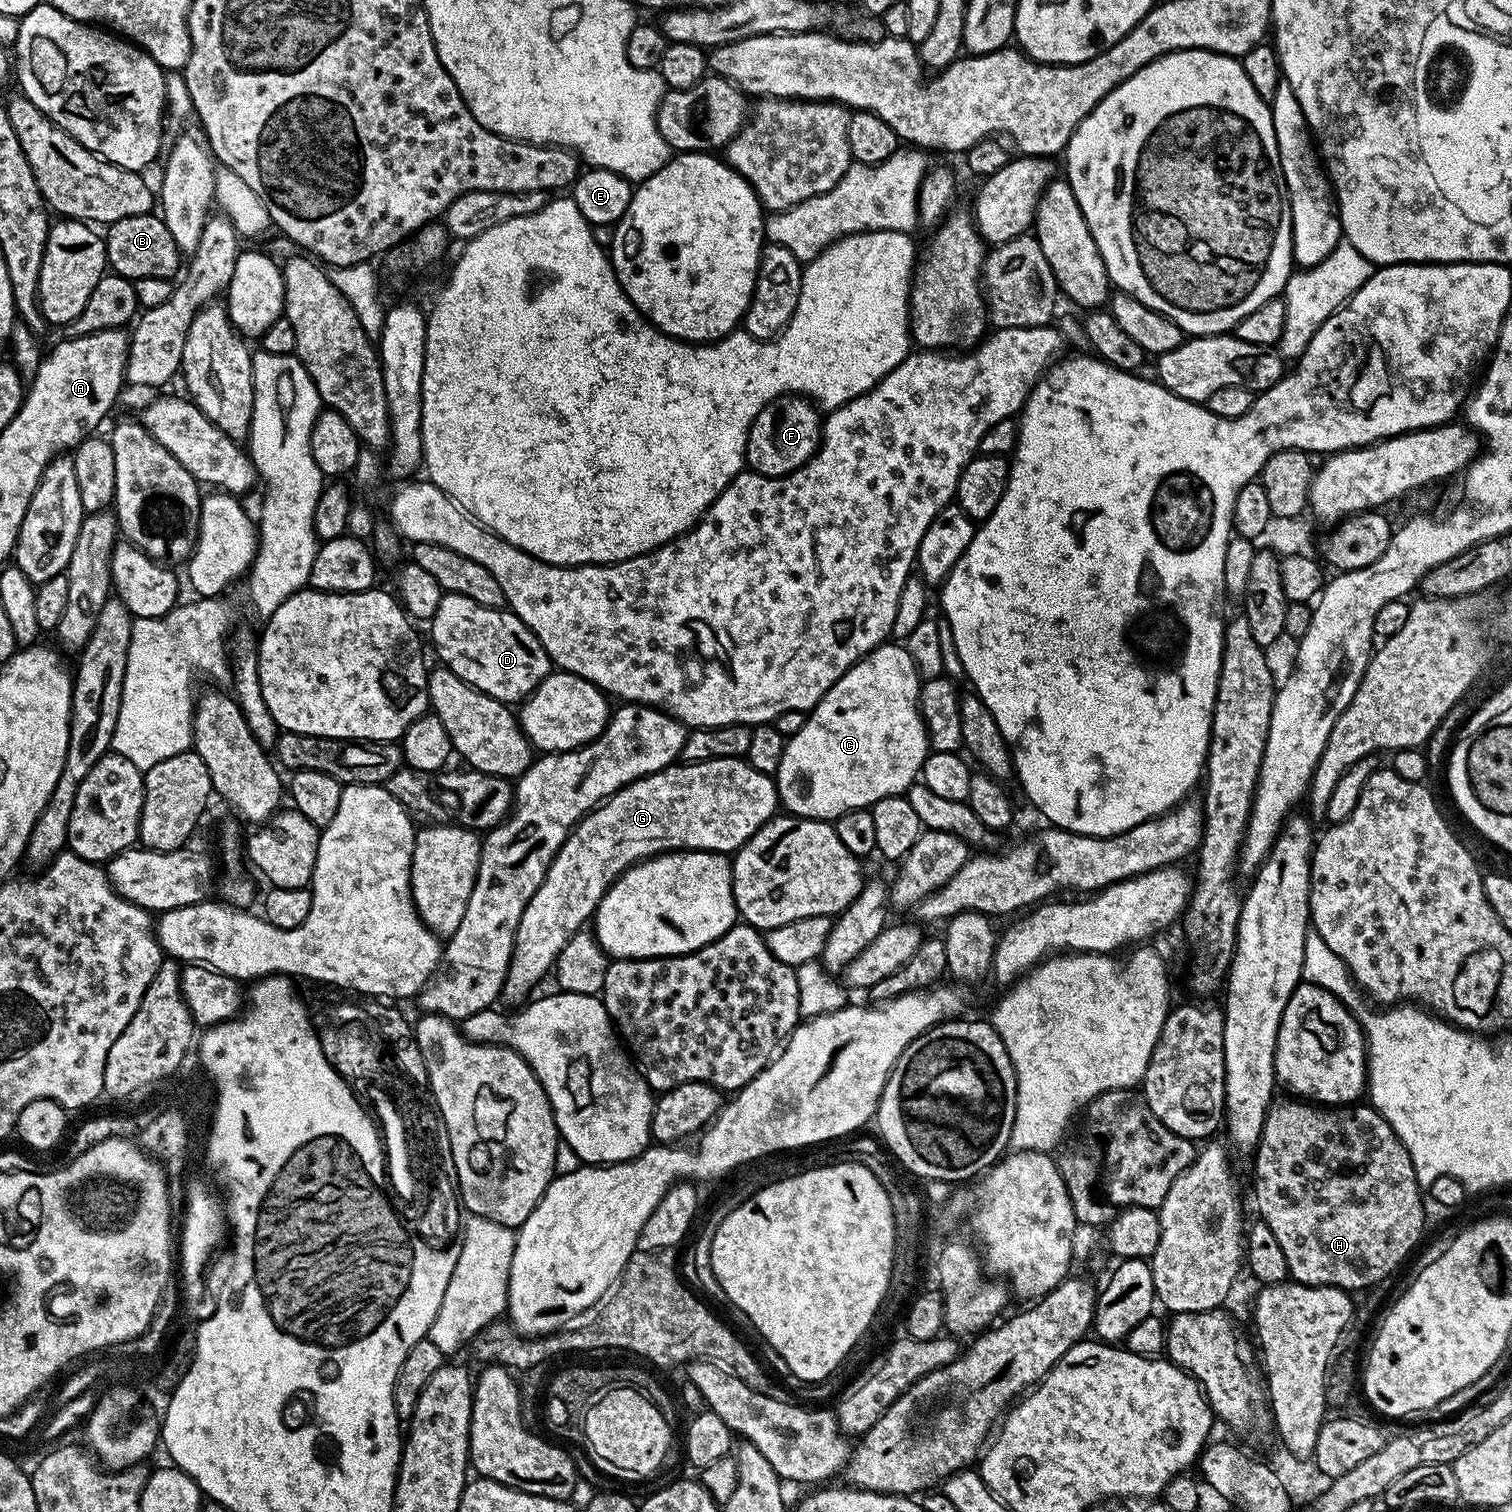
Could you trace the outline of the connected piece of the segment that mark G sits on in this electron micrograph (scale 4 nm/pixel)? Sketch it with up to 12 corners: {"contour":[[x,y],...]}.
{"contour":[[738,756],[677,762],[577,822],[518,922],[520,1006],[632,865],[735,854],[777,812]]}

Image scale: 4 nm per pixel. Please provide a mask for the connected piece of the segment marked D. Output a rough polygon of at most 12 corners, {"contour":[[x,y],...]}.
{"contour":[[447,593],[439,663],[519,705],[553,671],[510,610]]}

